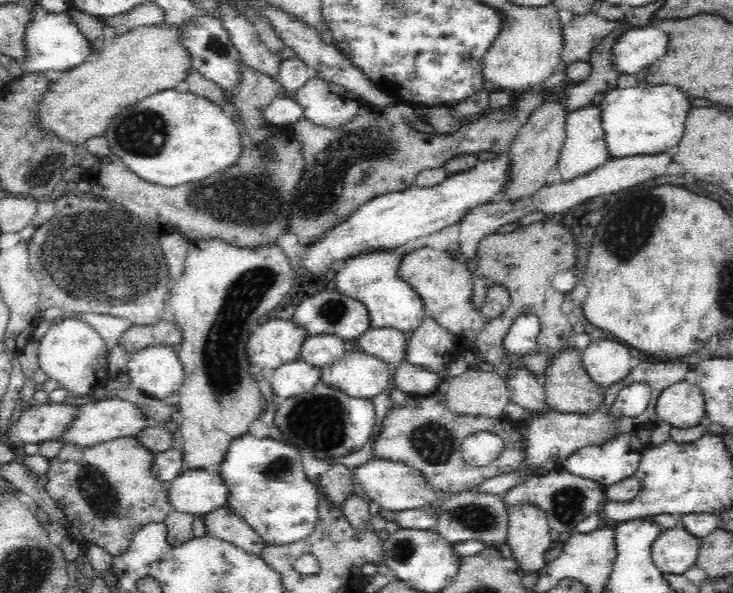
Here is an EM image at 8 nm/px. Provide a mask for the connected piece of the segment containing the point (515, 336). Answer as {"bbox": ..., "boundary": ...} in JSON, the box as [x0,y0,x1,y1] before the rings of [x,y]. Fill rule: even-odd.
{"bbox":[505,315,541,354],"boundary":[[[524,315],[514,322],[510,334],[505,337],[505,349],[517,354],[526,354],[535,346],[535,339],[541,330],[541,323],[535,315]]]}

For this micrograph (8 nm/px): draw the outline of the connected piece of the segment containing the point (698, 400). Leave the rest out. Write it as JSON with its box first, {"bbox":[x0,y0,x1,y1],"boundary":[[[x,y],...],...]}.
{"bbox":[655,382,705,428],"boundary":[[[674,382],[666,386],[658,396],[655,406],[658,421],[667,422],[672,427],[690,428],[705,422],[704,399],[702,391],[695,384],[690,382]]]}

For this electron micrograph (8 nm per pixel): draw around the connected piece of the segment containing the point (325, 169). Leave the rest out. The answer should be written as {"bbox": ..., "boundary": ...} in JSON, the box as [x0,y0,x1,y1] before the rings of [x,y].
{"bbox":[286,94,538,250],"boundary":[[[526,94],[516,101],[511,111],[494,111],[485,118],[480,117],[474,123],[466,122],[453,133],[431,135],[422,130],[418,123],[417,113],[414,107],[404,104],[396,104],[391,107],[375,107],[368,102],[359,101],[359,109],[352,118],[346,118],[346,122],[335,123],[334,126],[326,126],[322,123],[312,122],[302,115],[298,122],[293,124],[292,135],[300,145],[304,159],[302,172],[299,175],[298,185],[295,187],[290,207],[287,210],[286,230],[298,238],[298,244],[306,250],[316,246],[326,234],[336,230],[338,226],[346,223],[346,220],[360,210],[374,198],[389,193],[398,193],[414,186],[414,176],[420,170],[426,168],[442,167],[444,161],[458,154],[477,154],[479,152],[507,151],[508,145],[516,138],[518,131],[524,123],[530,110],[538,104],[538,95]]]}

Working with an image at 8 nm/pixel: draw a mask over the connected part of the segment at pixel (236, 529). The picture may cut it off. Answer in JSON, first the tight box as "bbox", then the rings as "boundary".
{"bbox":[205,506,265,554],"boundary":[[[229,506],[210,511],[205,515],[205,523],[210,536],[232,542],[244,550],[253,551],[254,554],[259,554],[262,550],[265,542],[263,536],[244,516],[240,516]]]}

